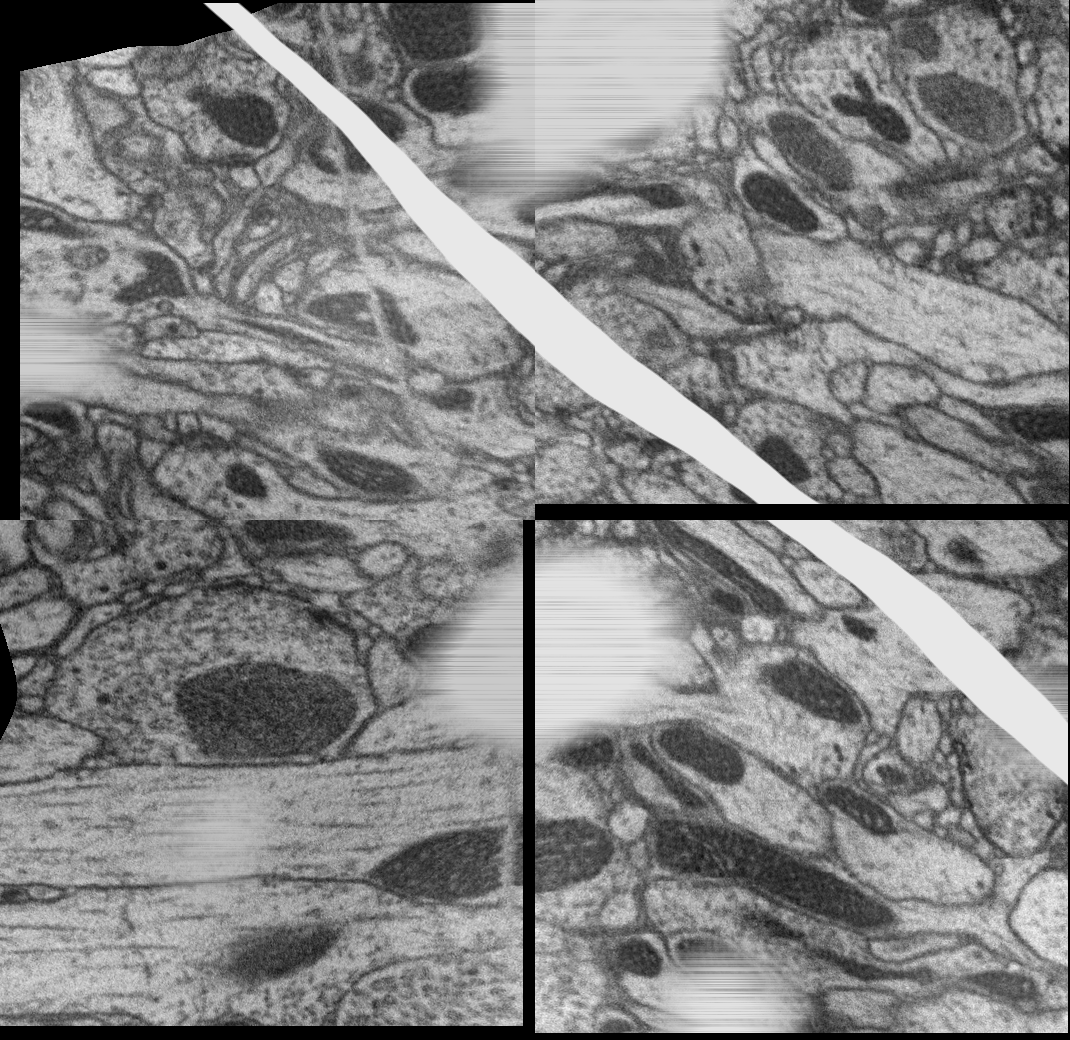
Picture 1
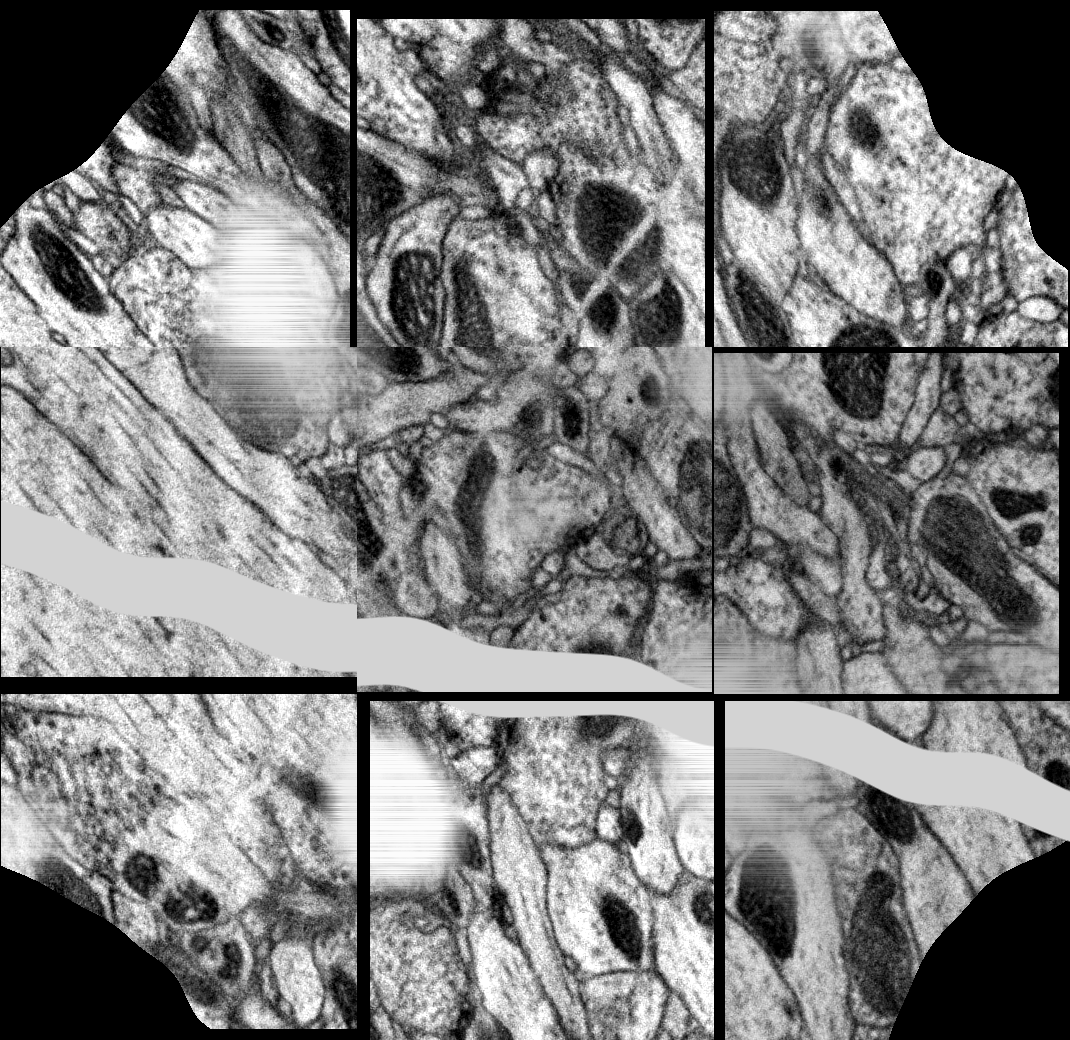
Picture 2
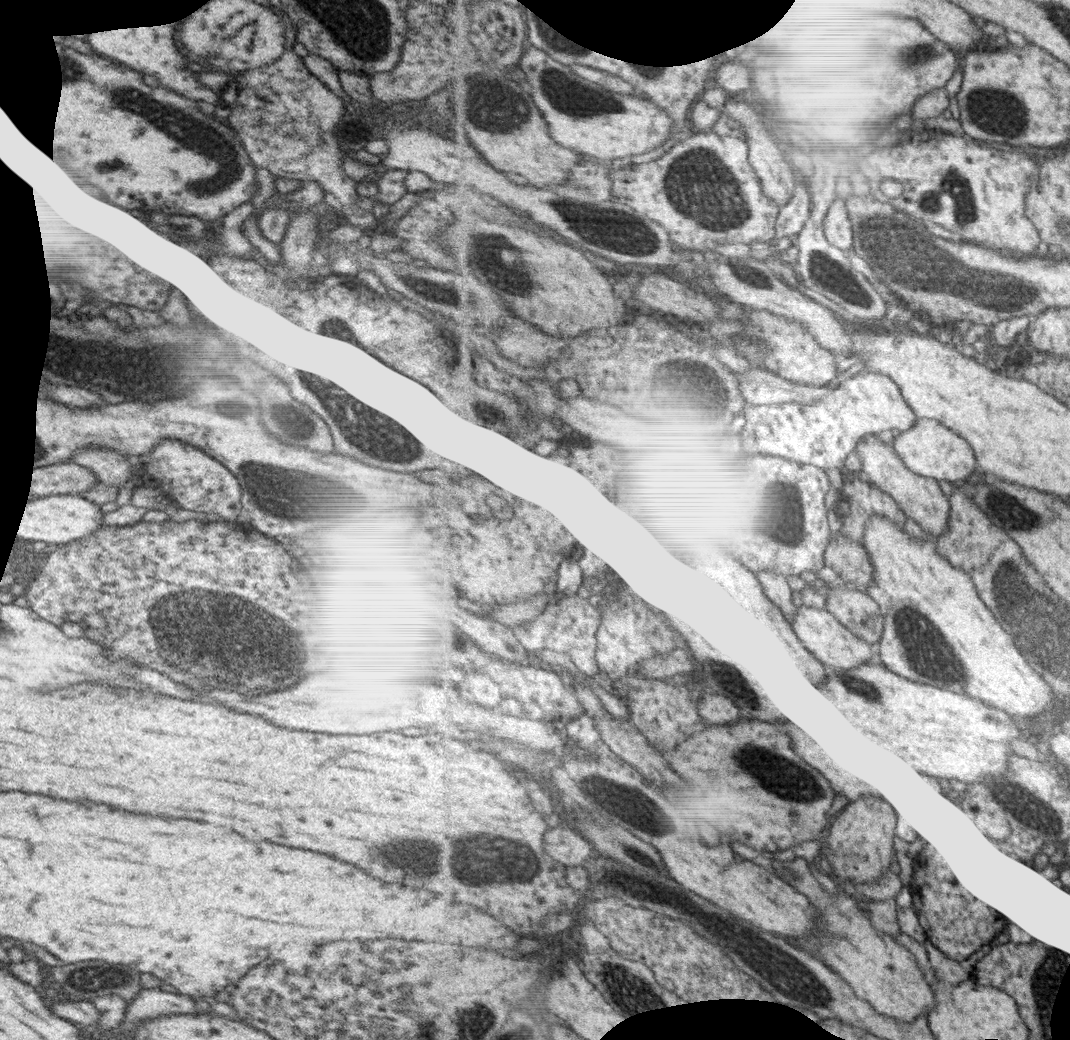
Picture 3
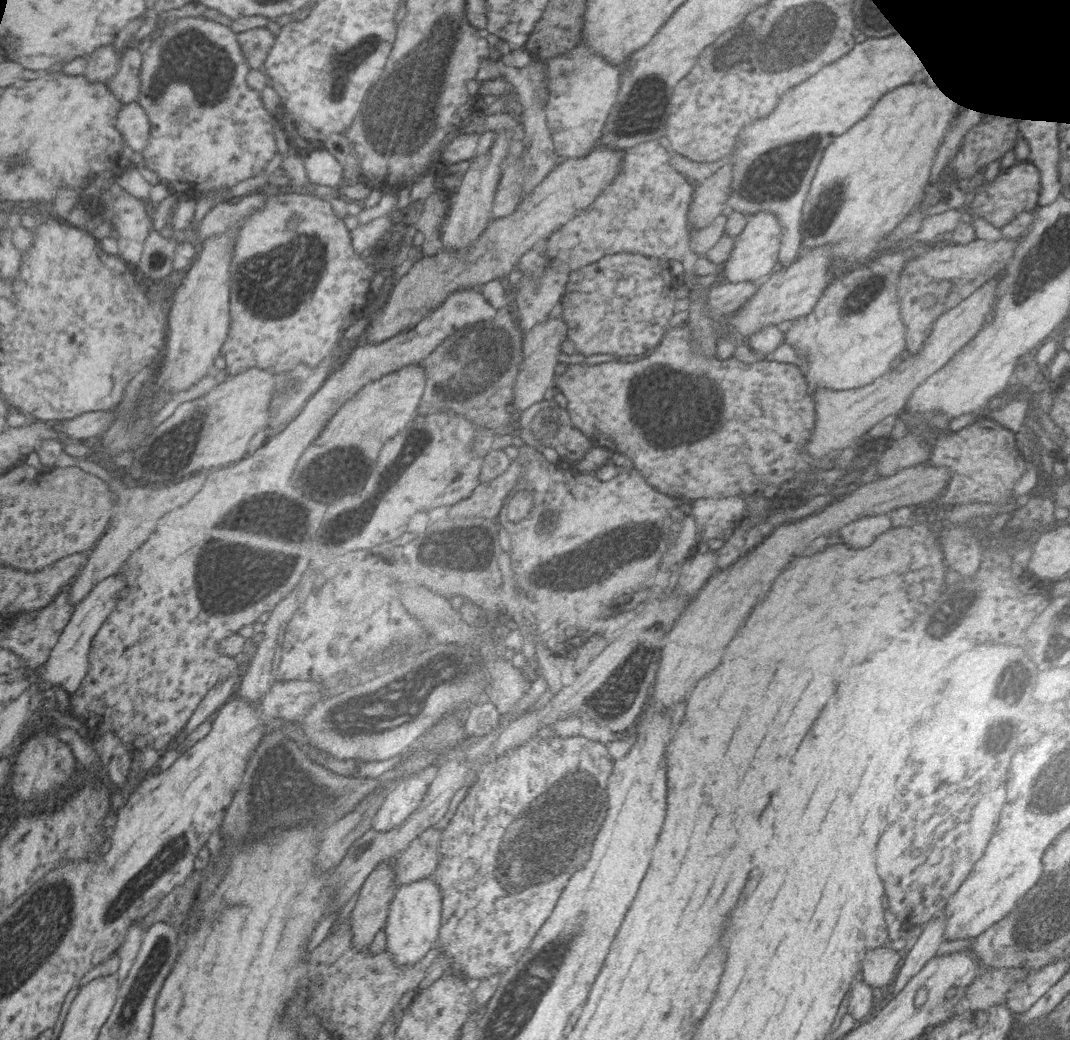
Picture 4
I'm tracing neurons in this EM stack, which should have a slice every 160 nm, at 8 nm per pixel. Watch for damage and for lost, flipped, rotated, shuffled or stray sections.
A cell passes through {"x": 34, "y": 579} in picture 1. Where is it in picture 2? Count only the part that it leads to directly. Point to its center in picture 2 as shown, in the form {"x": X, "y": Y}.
{"x": 205, "y": 201}

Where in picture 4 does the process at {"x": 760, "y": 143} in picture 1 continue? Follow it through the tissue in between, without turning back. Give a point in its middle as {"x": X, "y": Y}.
{"x": 322, "y": 166}

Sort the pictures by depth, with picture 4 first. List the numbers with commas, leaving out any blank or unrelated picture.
4, 2, 3, 1

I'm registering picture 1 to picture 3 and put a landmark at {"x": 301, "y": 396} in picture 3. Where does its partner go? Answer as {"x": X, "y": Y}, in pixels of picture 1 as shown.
{"x": 290, "y": 452}

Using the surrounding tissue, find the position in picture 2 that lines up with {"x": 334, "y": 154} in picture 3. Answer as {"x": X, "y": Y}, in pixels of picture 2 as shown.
{"x": 576, "y": 102}

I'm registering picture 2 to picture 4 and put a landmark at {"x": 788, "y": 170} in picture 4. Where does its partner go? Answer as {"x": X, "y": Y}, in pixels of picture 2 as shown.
{"x": 772, "y": 918}

